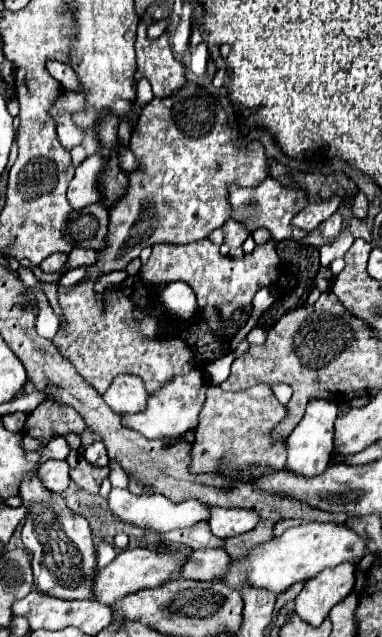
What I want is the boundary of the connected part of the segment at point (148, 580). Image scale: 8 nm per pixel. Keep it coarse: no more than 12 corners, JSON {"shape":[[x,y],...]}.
{"shape":[[124,549],[96,569],[94,599],[124,595],[180,577],[174,553]]}

